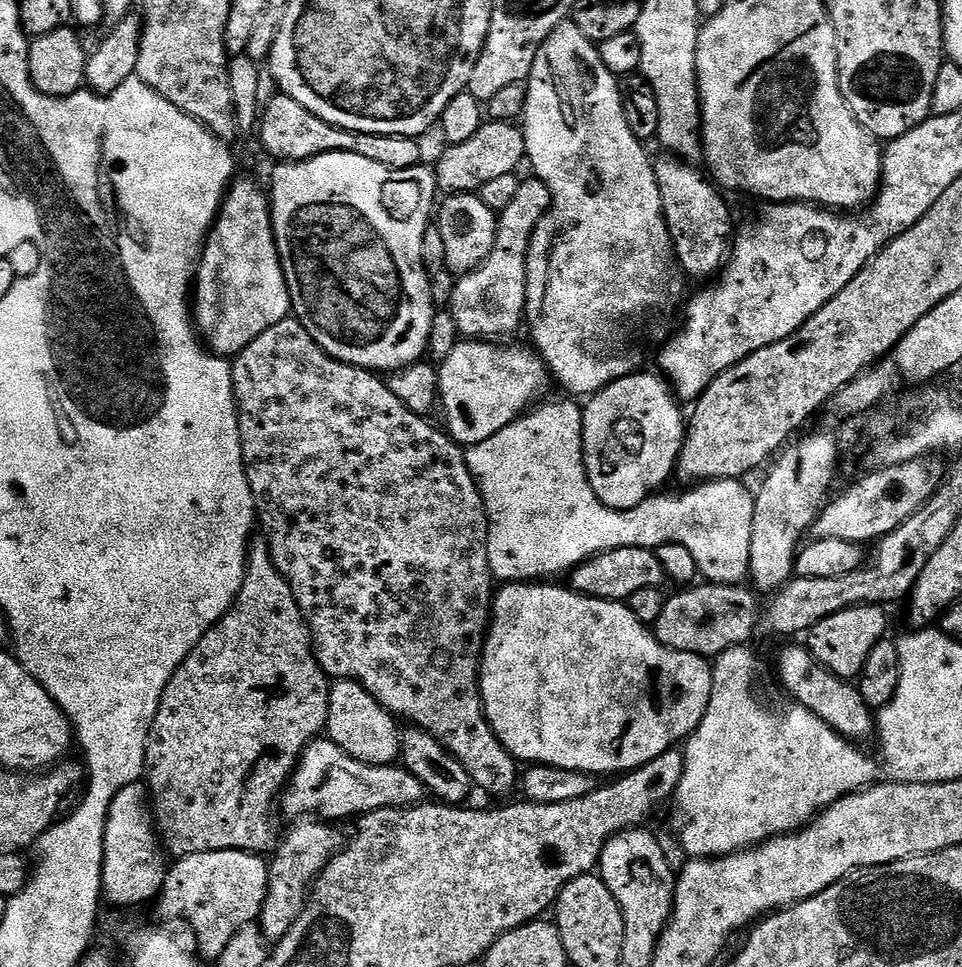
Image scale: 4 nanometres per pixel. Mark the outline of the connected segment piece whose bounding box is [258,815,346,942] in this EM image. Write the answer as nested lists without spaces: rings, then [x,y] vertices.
[[[315,815],[301,816],[293,824],[296,825],[285,836],[283,833],[278,847],[271,853],[268,865],[266,902],[262,902],[258,923],[269,942],[281,940],[290,934],[290,926],[298,922],[304,905],[308,903],[313,883],[346,843],[346,836],[335,828],[335,823],[325,822]]]

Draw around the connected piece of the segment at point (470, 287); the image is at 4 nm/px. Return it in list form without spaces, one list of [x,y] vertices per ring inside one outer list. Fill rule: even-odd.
[[[535,178],[521,179],[518,194],[506,210],[498,213],[496,226],[496,241],[494,250],[480,263],[474,271],[465,272],[452,288],[452,305],[450,311],[454,322],[458,322],[461,337],[473,336],[476,340],[465,339],[445,360],[439,361],[440,373],[440,399],[439,411],[444,411],[444,424],[449,436],[465,449],[476,444],[486,442],[486,438],[494,438],[498,430],[506,430],[519,420],[525,412],[529,411],[541,399],[540,391],[550,384],[550,373],[539,352],[535,347],[523,348],[520,344],[487,344],[484,340],[492,340],[495,336],[508,336],[516,332],[526,320],[524,307],[526,306],[526,278],[528,277],[528,251],[534,230],[538,222],[552,207],[552,195],[546,182]]]

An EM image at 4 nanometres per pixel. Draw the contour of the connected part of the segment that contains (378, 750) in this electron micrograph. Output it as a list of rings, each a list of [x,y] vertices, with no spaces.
[[[337,680],[330,688],[327,739],[364,764],[395,764],[400,760],[402,728],[397,717],[354,680]]]

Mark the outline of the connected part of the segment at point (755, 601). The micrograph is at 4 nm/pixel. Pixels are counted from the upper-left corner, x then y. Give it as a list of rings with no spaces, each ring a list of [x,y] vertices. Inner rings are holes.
[[[700,582],[677,592],[680,592],[677,596],[668,596],[666,606],[662,606],[662,614],[654,626],[658,642],[670,650],[715,658],[736,644],[747,645],[760,624],[761,597],[744,584]]]

